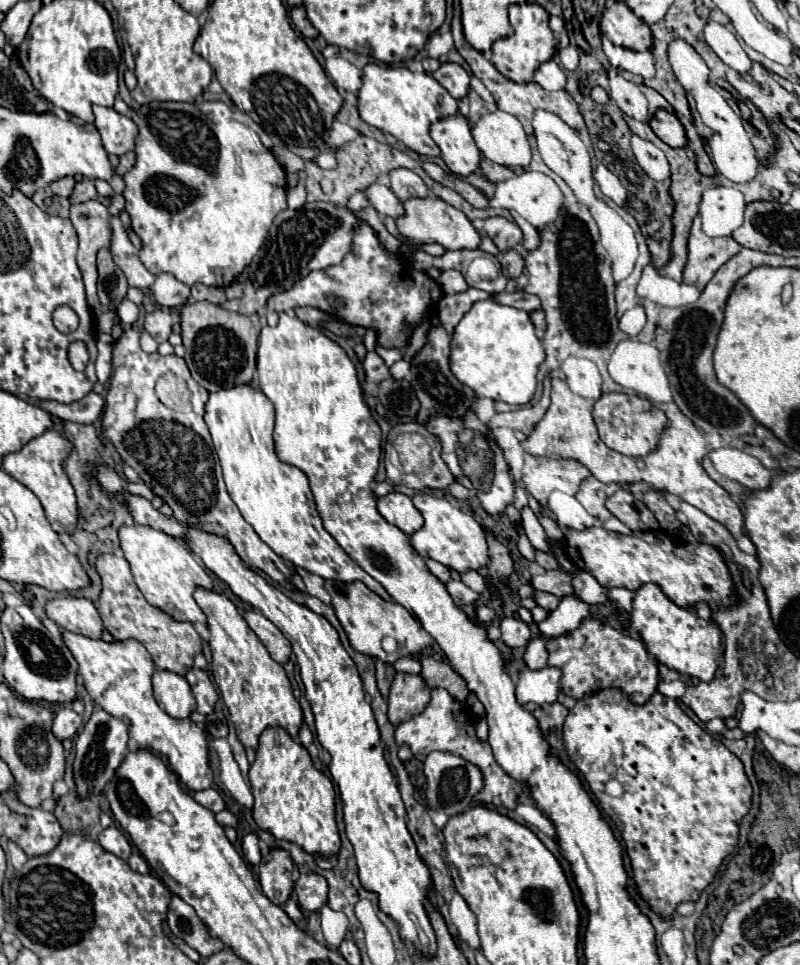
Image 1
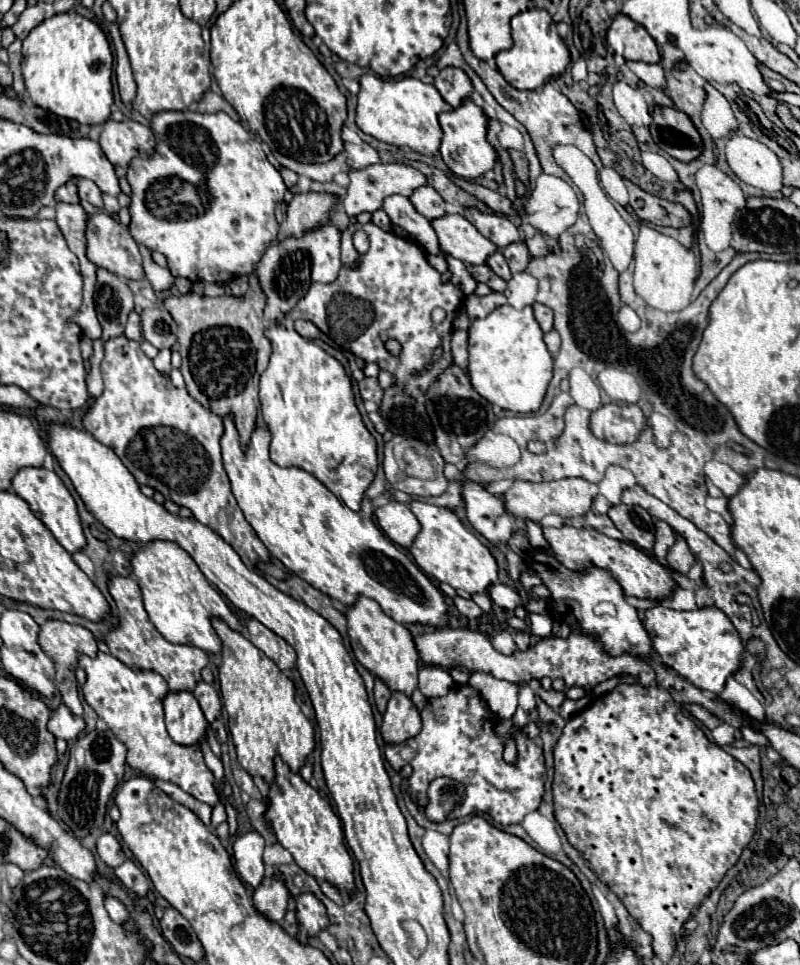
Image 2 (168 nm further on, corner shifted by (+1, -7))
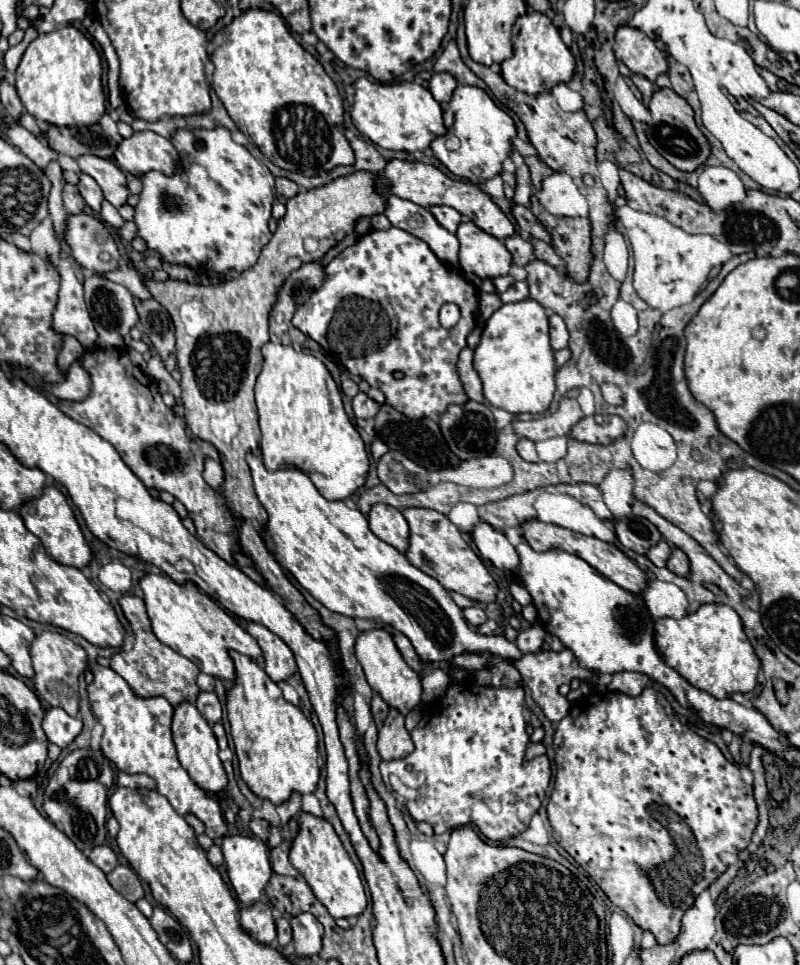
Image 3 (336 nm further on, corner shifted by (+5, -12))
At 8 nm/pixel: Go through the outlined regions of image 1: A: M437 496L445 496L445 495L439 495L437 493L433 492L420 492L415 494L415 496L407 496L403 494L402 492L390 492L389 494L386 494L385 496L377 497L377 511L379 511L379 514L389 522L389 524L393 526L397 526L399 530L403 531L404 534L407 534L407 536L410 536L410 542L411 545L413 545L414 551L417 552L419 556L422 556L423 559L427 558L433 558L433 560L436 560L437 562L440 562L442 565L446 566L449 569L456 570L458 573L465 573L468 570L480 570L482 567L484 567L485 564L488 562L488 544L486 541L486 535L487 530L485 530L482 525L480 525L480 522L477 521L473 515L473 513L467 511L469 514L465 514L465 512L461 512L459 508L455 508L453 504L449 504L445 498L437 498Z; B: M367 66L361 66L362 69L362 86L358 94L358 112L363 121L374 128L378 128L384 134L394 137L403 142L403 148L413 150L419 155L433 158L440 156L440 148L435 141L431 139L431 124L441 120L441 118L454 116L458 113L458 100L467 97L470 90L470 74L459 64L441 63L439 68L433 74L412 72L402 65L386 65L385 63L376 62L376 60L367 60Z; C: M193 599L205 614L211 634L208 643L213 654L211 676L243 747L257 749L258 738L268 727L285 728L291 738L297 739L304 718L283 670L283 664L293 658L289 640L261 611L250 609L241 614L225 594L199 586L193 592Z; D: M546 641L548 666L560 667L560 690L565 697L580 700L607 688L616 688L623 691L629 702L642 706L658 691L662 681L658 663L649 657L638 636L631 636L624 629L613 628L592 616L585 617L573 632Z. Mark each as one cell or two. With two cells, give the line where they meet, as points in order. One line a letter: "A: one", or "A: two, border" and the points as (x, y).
A: two, border (412, 497), (411, 501), (422, 515), (423, 522), (422, 526), (410, 536)
B: two, border (432, 74), (444, 88), (457, 101)
C: two, border (243, 614), (248, 627), (266, 651), (282, 665)
D: one

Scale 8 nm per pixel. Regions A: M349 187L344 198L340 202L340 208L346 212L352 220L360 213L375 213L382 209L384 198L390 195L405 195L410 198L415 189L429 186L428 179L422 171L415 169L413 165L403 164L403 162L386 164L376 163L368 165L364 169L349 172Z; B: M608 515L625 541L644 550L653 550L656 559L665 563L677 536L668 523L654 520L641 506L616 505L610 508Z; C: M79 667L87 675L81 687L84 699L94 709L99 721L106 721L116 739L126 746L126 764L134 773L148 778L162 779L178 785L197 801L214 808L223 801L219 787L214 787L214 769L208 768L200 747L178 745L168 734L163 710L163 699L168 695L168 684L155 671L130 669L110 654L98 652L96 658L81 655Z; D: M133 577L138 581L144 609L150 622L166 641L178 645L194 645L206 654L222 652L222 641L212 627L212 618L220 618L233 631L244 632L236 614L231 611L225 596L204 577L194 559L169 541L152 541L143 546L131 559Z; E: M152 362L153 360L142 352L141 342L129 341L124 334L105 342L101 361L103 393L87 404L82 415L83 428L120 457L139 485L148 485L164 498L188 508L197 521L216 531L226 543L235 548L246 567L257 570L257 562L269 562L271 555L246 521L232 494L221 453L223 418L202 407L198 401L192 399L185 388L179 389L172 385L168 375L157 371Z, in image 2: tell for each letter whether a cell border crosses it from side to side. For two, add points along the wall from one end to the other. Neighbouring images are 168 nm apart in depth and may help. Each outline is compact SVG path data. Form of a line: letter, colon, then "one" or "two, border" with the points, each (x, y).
A: one
B: two, border (655, 520), (654, 535), (653, 549)
C: one
D: one
E: one

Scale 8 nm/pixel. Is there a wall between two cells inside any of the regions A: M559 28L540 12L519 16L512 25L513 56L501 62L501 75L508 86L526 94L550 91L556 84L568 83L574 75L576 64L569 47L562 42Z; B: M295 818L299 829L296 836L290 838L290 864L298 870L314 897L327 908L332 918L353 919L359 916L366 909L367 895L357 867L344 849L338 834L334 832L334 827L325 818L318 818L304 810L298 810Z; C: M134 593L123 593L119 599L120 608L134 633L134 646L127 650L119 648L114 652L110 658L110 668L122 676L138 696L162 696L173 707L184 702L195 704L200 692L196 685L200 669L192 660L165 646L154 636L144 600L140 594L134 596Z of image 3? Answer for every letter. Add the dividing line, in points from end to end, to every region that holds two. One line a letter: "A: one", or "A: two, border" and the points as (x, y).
A: one
B: one
C: one

